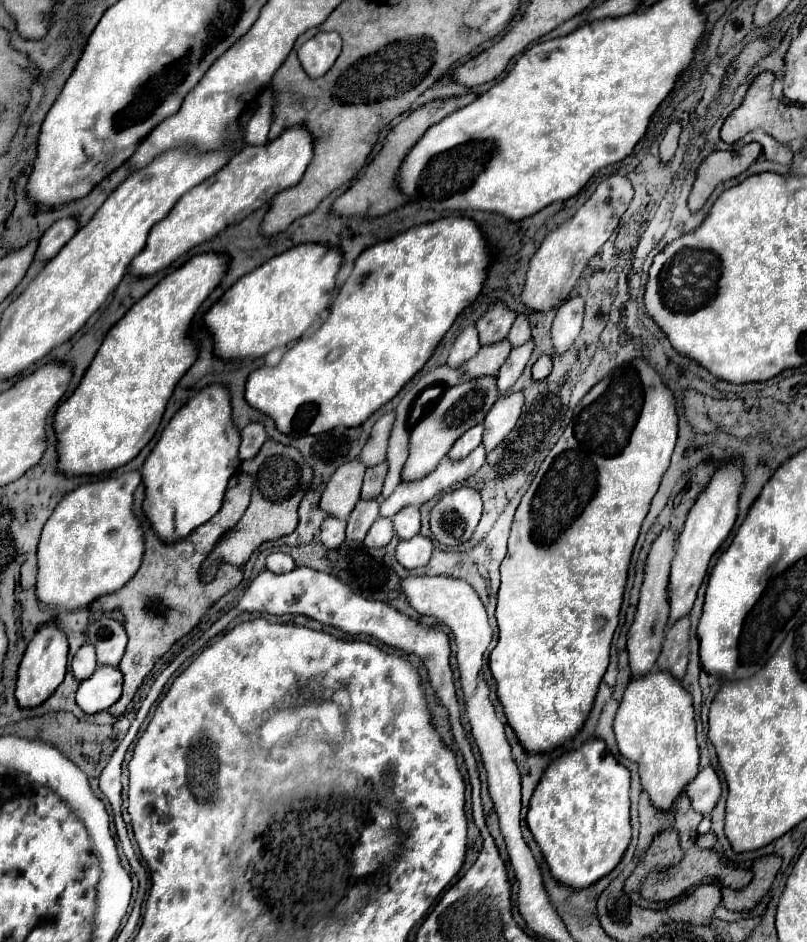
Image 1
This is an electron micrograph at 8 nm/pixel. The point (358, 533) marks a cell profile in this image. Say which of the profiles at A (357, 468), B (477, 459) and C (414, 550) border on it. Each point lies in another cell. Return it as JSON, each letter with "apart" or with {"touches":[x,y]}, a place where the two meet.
{"A":{"touches":[353,508]},"B":{"touches":[379,507]},"C":"apart"}

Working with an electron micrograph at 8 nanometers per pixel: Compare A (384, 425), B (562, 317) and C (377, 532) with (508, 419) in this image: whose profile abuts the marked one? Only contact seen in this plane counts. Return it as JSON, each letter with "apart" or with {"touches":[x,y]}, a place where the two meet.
{"A":"apart","B":"apart","C":"apart"}

